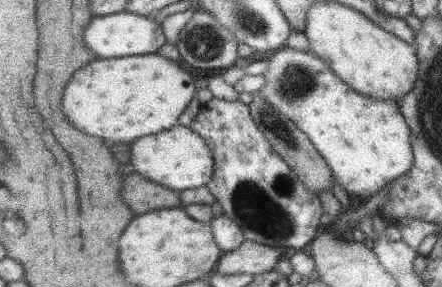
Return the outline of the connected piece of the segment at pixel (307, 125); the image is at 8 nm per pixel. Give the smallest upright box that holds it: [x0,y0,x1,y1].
[259,46,414,197]

